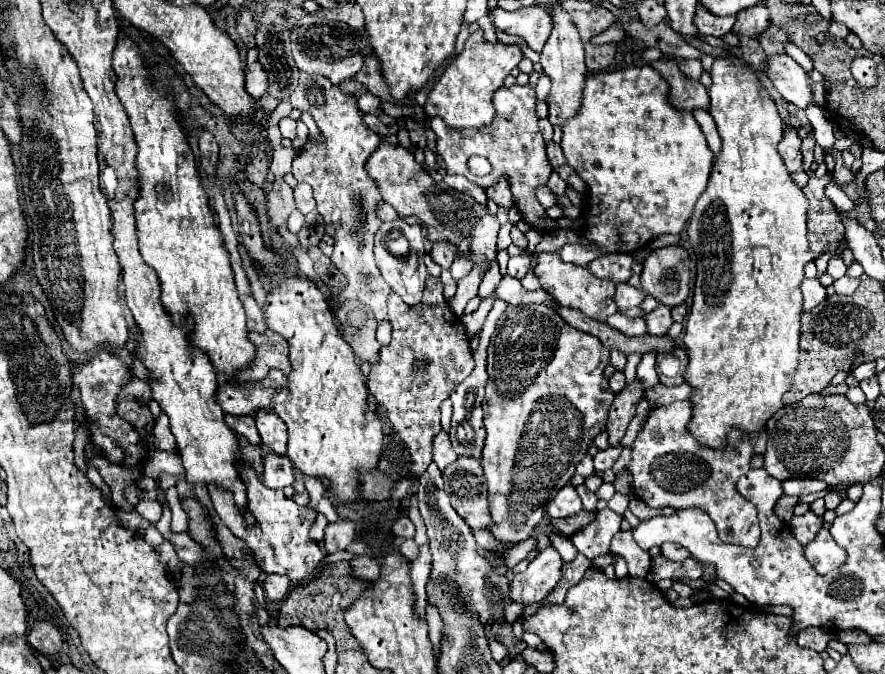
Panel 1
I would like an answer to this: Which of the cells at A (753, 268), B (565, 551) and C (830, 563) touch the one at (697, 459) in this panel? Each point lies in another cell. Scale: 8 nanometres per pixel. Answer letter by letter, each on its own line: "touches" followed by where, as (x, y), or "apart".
A: touches (707, 447)
B: apart
C: apart

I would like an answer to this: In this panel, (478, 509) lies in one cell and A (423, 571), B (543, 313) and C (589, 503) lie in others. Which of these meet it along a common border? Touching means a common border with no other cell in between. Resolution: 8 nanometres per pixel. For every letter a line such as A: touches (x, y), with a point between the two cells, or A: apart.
A: apart
B: touches (486, 494)
C: apart

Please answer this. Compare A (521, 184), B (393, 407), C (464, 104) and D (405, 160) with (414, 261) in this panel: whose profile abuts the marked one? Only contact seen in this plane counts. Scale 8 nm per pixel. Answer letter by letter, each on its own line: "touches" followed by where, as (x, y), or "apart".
A: apart
B: touches (418, 302)
C: apart
D: touches (422, 229)

